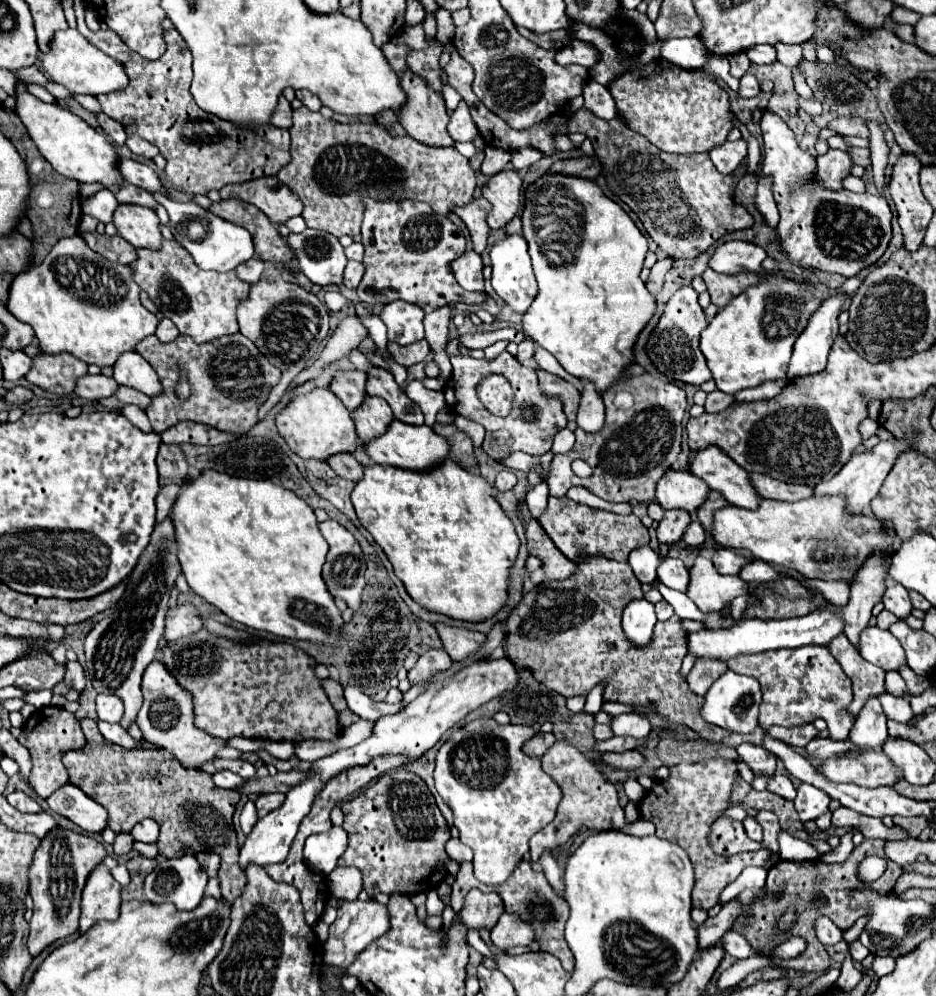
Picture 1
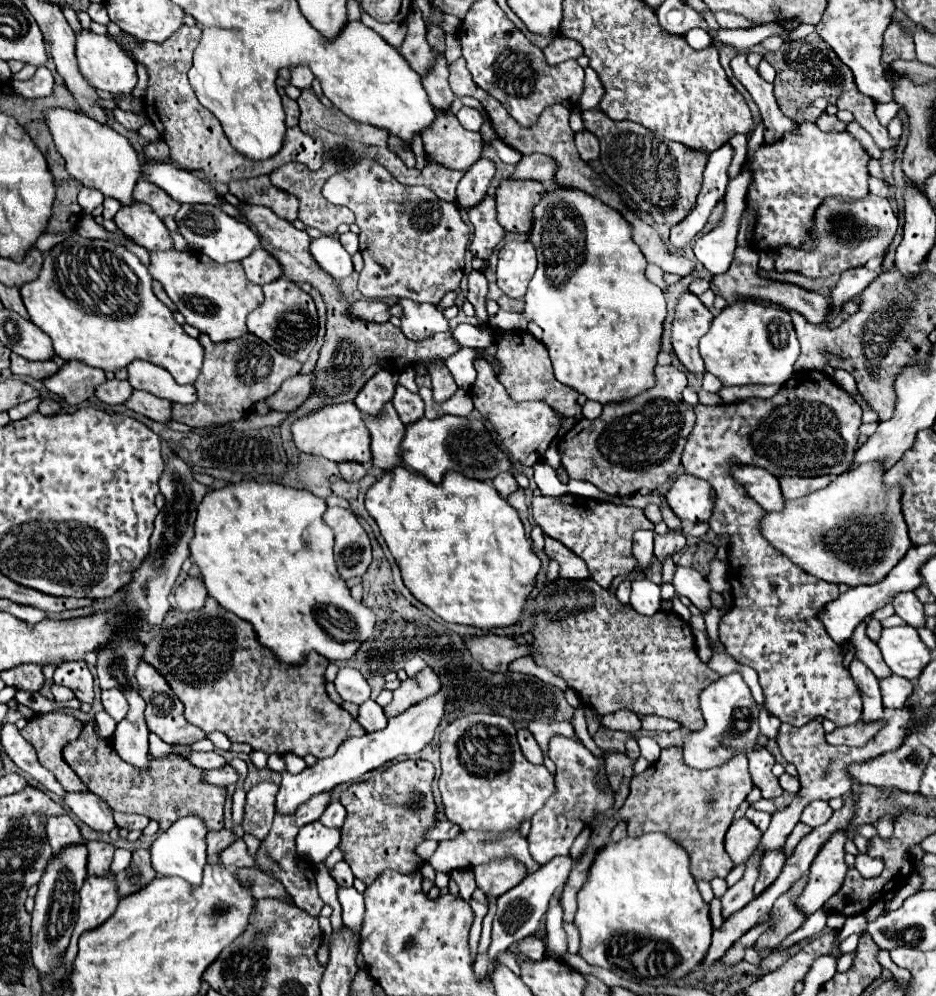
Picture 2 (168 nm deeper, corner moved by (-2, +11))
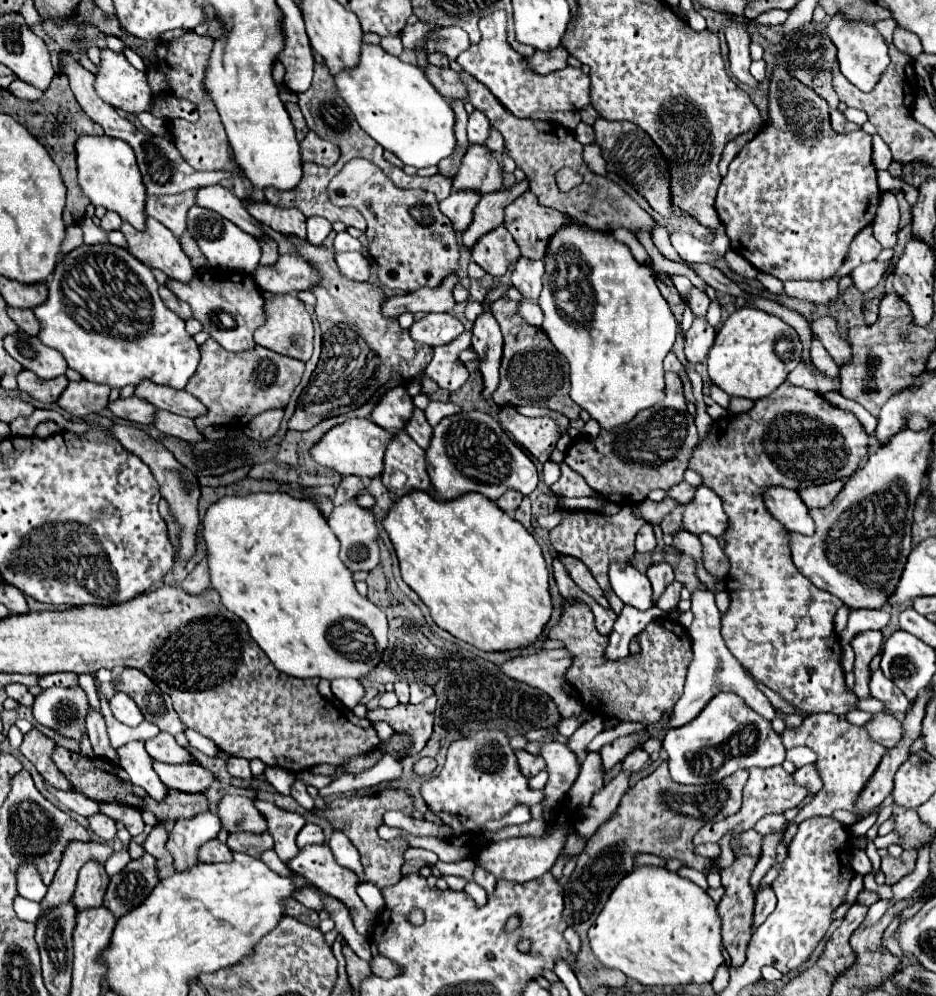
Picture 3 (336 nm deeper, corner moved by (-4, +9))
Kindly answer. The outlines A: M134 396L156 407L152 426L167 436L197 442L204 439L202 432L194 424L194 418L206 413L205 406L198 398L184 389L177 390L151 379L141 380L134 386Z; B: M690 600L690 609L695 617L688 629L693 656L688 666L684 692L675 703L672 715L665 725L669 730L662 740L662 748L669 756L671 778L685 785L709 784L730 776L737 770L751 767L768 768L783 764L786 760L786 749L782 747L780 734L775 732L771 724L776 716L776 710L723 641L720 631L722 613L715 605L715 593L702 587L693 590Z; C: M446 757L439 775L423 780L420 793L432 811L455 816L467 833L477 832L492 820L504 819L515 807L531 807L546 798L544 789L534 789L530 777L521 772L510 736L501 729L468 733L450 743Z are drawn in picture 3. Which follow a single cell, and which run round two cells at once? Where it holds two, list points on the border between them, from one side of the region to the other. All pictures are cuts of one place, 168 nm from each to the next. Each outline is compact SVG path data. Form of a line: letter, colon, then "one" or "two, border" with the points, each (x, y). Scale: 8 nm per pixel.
A: two, border (156, 409), (167, 409), (193, 419)
B: two, border (770, 722), (758, 715), (733, 691), (718, 691), (694, 718), (683, 725), (669, 729)
C: one

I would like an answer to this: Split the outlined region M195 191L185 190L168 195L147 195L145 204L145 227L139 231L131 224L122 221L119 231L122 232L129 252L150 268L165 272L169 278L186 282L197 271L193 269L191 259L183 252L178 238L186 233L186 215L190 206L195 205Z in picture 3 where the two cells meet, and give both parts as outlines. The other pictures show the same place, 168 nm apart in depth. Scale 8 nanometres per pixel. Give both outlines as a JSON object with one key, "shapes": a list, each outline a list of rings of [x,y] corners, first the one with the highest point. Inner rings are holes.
{"shapes":[[[[192,189],[161,196],[147,195],[146,216],[158,220],[178,239],[187,232],[186,215],[189,207],[195,205],[195,191]]],[[[146,216],[142,231],[122,221],[119,231],[133,256],[150,268],[162,270],[169,278],[186,282],[197,272],[177,237],[155,218]]]]}

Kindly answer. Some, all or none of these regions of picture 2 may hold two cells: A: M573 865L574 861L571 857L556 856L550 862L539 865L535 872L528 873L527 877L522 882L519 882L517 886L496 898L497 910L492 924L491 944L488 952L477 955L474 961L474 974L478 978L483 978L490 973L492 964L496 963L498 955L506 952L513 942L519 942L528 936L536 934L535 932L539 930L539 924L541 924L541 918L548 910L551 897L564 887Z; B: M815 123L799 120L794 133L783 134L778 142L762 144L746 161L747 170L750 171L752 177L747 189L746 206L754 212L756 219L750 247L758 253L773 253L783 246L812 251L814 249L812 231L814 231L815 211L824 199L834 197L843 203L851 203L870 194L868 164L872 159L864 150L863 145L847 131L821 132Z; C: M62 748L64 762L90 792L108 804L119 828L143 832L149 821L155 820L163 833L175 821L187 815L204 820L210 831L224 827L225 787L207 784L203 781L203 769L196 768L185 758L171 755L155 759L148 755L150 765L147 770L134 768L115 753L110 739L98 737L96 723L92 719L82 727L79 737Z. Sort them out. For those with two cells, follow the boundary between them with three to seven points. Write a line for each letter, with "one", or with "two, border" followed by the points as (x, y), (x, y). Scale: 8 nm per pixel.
A: one
B: one
C: two, border (112, 811), (140, 813), (150, 819)

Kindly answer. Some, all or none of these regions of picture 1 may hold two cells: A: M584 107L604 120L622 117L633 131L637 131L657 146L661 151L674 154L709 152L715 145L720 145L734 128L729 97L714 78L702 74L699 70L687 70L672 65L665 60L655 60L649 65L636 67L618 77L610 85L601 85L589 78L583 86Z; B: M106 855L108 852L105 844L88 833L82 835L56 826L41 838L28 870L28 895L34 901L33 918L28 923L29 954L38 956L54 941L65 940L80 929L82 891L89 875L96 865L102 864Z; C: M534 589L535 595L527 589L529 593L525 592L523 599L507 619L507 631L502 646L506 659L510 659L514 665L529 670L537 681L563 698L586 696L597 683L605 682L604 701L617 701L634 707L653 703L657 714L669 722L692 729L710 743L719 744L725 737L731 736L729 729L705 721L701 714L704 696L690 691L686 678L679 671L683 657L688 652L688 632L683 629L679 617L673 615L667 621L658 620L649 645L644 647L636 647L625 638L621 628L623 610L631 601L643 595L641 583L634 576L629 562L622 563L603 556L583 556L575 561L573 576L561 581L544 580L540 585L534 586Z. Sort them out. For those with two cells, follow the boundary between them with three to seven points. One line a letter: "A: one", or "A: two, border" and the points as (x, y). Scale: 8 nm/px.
A: two, border (606, 85), (614, 101), (620, 116)
B: one
C: one

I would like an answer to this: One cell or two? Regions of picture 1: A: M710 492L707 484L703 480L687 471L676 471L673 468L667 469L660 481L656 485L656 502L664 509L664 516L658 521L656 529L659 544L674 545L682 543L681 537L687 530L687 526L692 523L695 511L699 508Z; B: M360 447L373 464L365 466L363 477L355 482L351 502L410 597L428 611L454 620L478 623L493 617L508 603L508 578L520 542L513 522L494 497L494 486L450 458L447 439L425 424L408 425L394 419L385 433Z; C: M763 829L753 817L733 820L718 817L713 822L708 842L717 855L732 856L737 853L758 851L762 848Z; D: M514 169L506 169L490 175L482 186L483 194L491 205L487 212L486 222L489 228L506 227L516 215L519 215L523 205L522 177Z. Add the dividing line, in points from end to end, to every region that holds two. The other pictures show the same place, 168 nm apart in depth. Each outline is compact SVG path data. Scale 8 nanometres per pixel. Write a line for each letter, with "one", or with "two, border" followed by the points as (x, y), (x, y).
A: two, border (664, 510), (683, 508), (693, 518)
B: two, border (449, 458), (447, 457), (425, 469), (400, 468), (379, 463), (373, 464)
C: two, border (743, 822), (742, 825), (746, 834), (753, 840), (761, 843)
D: one

